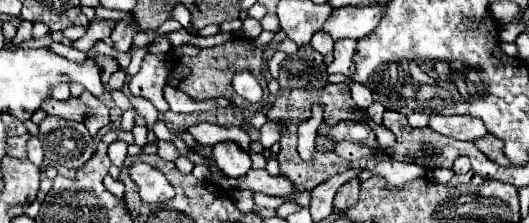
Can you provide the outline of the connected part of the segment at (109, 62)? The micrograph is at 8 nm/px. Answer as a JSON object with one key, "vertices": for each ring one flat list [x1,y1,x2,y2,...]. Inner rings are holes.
{"vertices":[[89,55,89,57,99,61,99,65,103,67,103,81,107,81,119,69,119,65,117,65,117,61,113,57,103,57,103,55]]}

